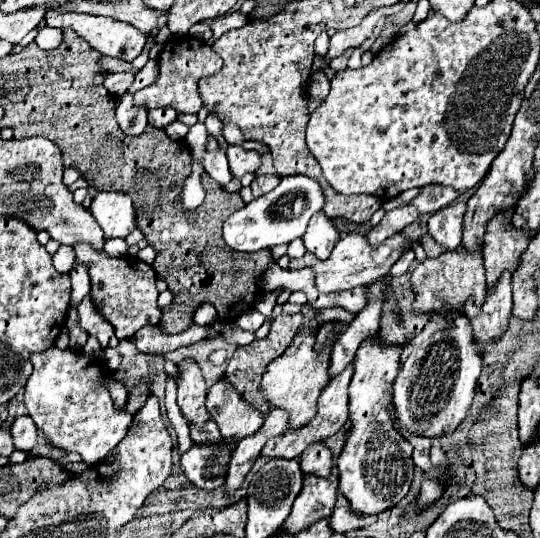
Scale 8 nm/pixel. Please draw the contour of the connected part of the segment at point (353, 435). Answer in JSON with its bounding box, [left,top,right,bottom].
[337,340,413,516]

